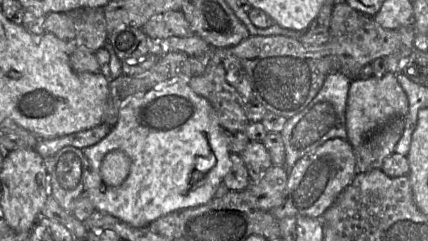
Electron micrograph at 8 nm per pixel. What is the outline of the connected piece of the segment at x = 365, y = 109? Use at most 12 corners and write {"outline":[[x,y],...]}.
{"outline":[[354,79],[346,105],[347,141],[356,148],[408,99],[396,79]]}

